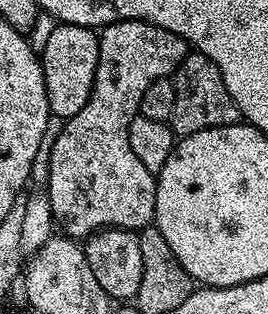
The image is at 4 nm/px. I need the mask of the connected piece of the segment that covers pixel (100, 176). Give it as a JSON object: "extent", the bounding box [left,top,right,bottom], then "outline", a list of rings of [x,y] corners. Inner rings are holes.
{"extent":[47,21,191,239],"outline":[[[113,21],[110,25],[106,25],[100,30],[97,42],[99,43],[99,63],[95,67],[95,83],[93,84],[91,95],[87,99],[83,111],[79,111],[79,115],[70,117],[65,121],[63,131],[59,131],[59,139],[55,139],[55,143],[51,147],[51,159],[49,160],[47,192],[49,202],[53,208],[53,220],[59,226],[60,232],[64,236],[74,239],[88,239],[94,233],[103,229],[131,229],[140,231],[154,224],[153,212],[155,211],[157,179],[151,171],[147,171],[147,167],[143,167],[143,163],[139,163],[139,159],[135,159],[135,151],[131,151],[131,143],[127,143],[127,131],[134,119],[139,116],[137,108],[139,107],[139,99],[143,99],[143,91],[147,91],[147,87],[151,87],[151,83],[155,83],[155,79],[163,79],[176,73],[177,66],[191,52],[189,42],[184,41],[178,33],[167,31],[163,27],[151,24],[150,21]]]}

